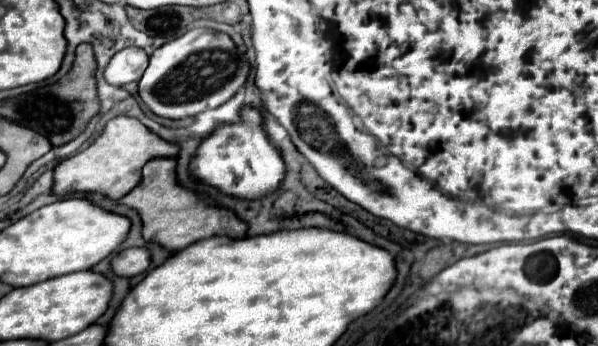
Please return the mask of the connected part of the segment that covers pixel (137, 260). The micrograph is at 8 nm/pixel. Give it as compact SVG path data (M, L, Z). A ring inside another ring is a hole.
M127 248L111 260L113 272L117 276L137 276L143 274L151 264L151 252L147 248Z

